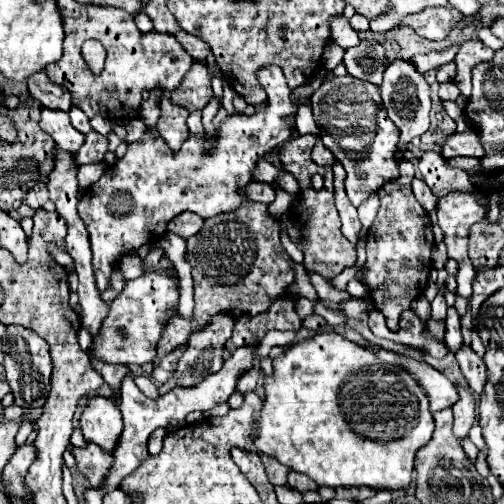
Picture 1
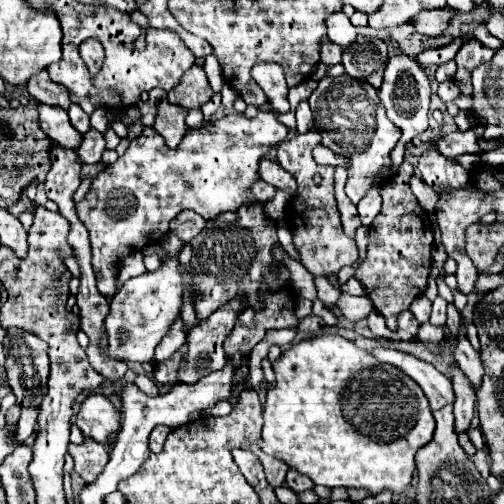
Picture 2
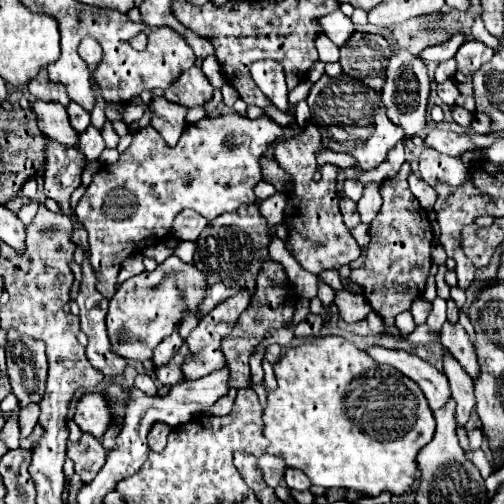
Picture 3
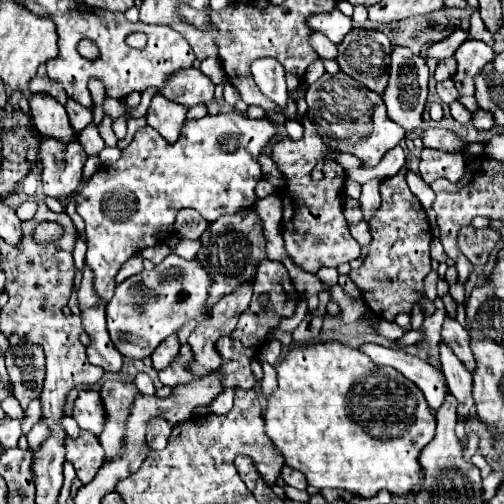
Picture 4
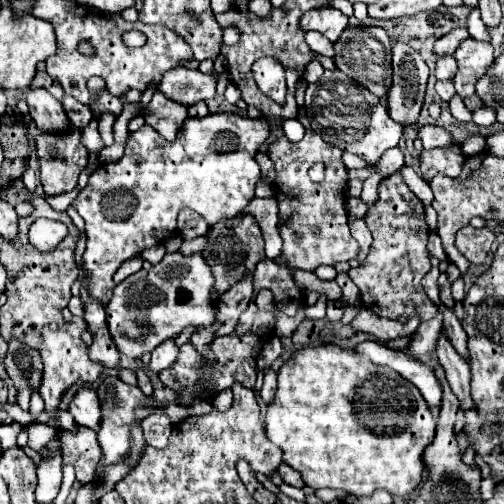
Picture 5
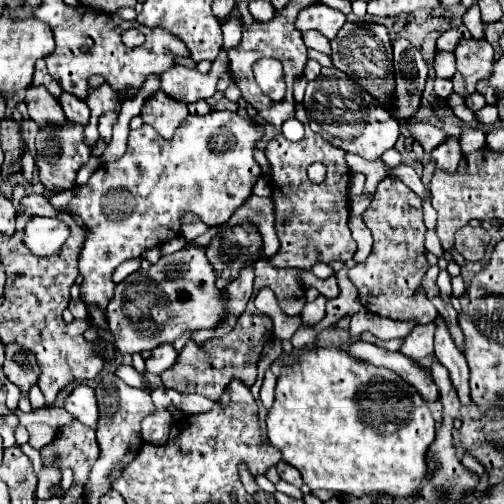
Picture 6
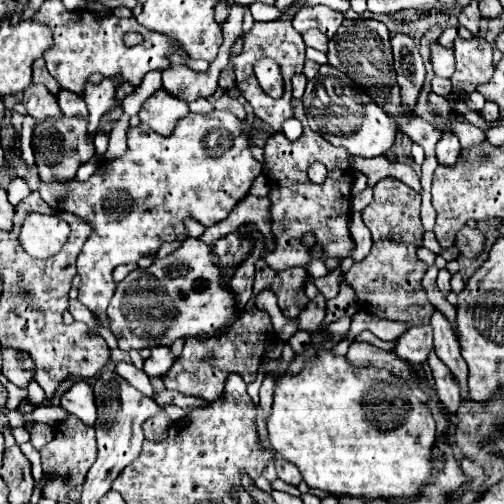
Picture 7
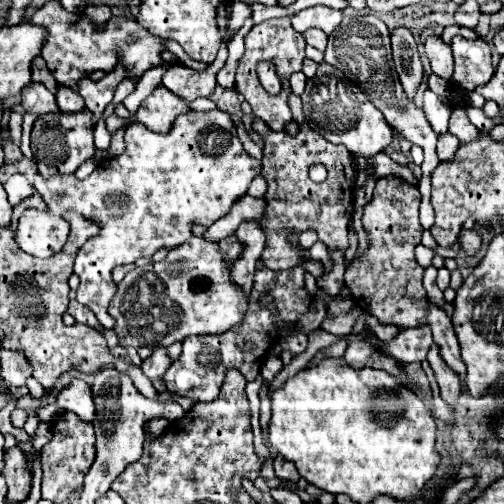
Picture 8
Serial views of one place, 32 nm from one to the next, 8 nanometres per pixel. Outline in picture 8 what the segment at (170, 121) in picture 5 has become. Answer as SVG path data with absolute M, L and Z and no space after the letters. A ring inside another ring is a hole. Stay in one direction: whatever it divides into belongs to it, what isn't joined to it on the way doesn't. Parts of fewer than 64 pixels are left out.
M158 86L138 108L136 118L140 124L148 126L152 132L166 134L174 120L180 114L188 112L188 104L180 100L176 94L168 92L164 86Z

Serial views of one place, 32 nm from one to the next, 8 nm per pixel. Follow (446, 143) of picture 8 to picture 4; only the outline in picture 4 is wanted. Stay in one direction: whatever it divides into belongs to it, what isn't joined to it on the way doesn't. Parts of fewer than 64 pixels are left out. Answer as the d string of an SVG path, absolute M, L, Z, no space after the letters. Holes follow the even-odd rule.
M424 148L420 154L420 176L428 184L432 184L436 178L460 182L464 178L464 156Z

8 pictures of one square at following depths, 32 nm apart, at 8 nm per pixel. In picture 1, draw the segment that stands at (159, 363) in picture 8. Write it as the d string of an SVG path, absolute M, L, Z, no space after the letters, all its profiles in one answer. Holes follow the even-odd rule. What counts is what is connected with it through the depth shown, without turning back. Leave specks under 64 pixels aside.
M242 202L236 210L224 216L214 216L204 220L198 234L190 236L186 242L188 262L194 276L194 312L190 318L180 314L172 316L162 332L158 354L168 354L180 344L188 342L188 336L202 330L212 322L212 316L226 312L232 318L242 314L256 316L270 308L272 300L282 296L286 288L294 282L294 262L280 242L282 226L278 218L268 212L268 206L260 202Z

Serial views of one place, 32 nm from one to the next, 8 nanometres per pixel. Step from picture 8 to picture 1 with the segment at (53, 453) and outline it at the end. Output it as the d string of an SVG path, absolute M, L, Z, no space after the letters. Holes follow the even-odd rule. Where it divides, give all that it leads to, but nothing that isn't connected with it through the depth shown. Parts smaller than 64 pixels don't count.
M88 444L86 448L74 448L76 466L80 472L90 480L94 488L102 488L104 476L112 466L112 456L102 452L102 448L96 448L96 444Z

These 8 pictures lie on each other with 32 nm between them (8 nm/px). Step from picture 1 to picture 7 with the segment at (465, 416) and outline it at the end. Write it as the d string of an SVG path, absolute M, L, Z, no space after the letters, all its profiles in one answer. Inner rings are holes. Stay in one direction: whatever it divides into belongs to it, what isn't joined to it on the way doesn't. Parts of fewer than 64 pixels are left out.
M434 312L432 320L430 320L432 328L434 328L434 350L436 356L448 366L448 370L452 372L456 384L460 386L460 398L468 400L468 368L466 362L460 354L460 344L452 334L452 328L448 324L448 320L444 318L444 314Z

